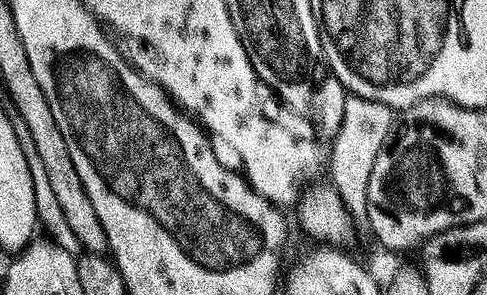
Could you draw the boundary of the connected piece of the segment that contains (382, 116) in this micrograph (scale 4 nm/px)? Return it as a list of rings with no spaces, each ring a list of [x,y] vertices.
[[[348,95],[345,102],[345,115],[342,116],[342,126],[334,135],[334,144],[329,148],[327,168],[334,191],[358,227],[368,227],[368,186],[369,175],[373,170],[376,158],[386,147],[392,137],[393,126],[392,107],[379,101],[365,100],[363,97]]]

